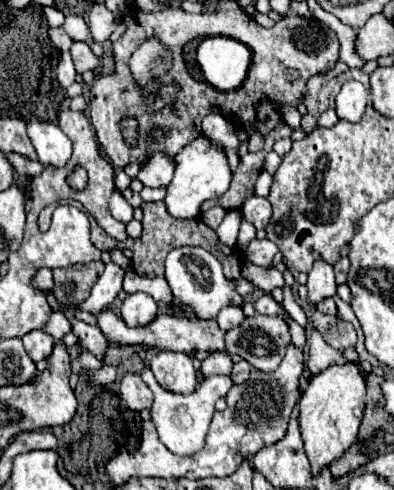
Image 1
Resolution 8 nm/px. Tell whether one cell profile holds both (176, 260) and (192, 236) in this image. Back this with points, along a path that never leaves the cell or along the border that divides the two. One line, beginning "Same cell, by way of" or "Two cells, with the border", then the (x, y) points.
Two cells, with the border (164, 277), (164, 263), (167, 254), (173, 248), (183, 246), (204, 248), (207, 252), (213, 253), (213, 256), (216, 256), (217, 260), (222, 264)

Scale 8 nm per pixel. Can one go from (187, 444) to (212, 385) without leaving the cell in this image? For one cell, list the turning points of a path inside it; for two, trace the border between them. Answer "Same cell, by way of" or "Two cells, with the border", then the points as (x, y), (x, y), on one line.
Same cell, by way of (192, 432)

